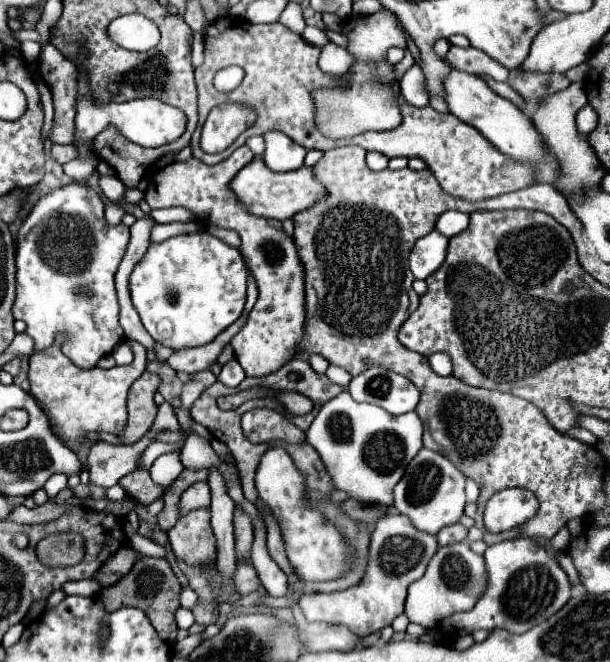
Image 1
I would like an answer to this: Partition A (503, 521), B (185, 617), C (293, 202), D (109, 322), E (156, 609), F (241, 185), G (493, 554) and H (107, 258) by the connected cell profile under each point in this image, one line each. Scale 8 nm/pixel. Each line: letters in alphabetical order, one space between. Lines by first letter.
A
B
C F
D H
E
G

